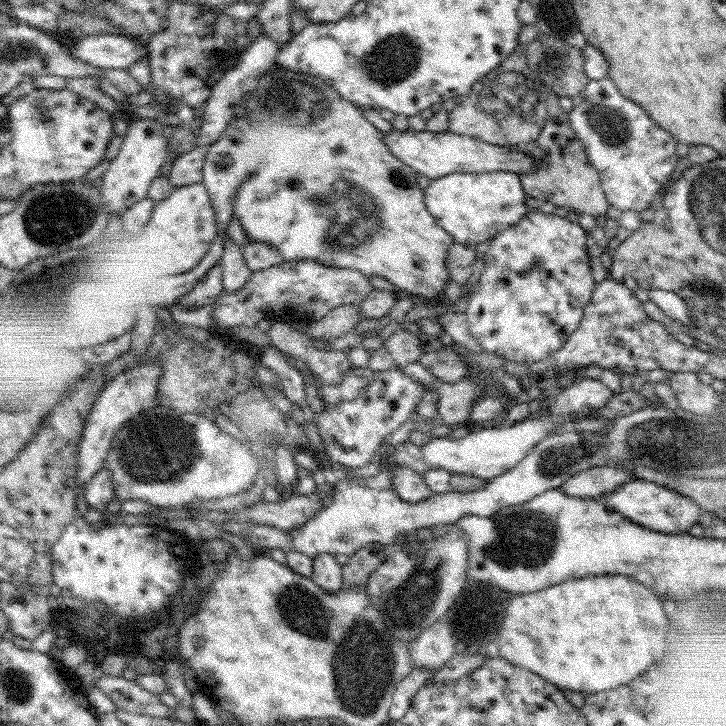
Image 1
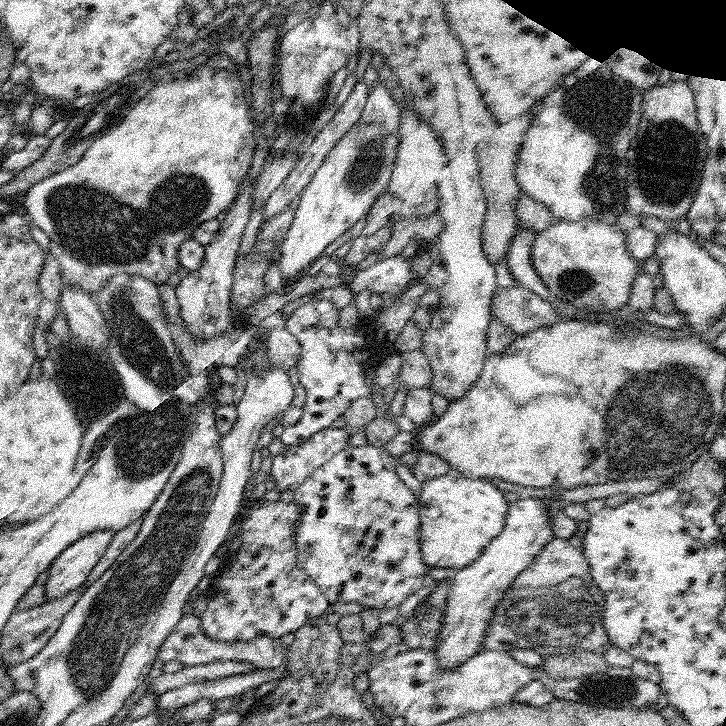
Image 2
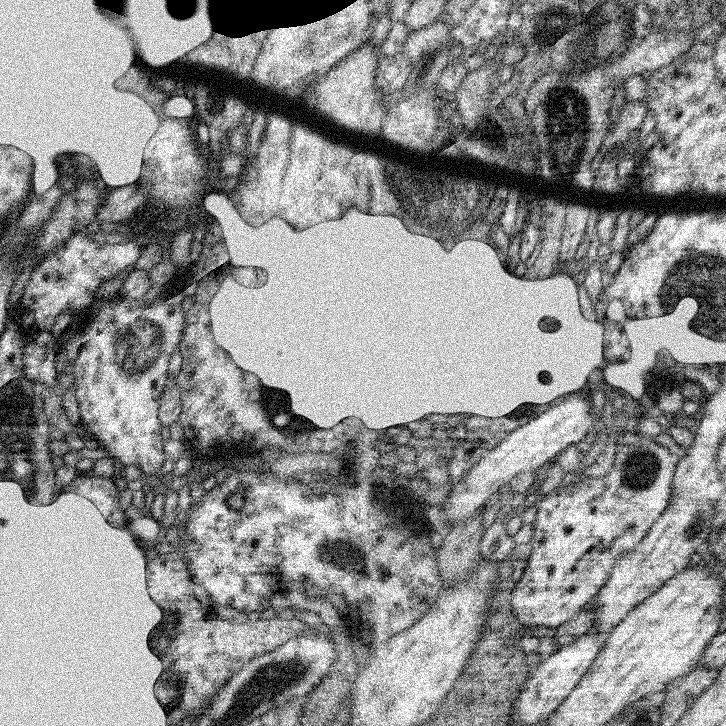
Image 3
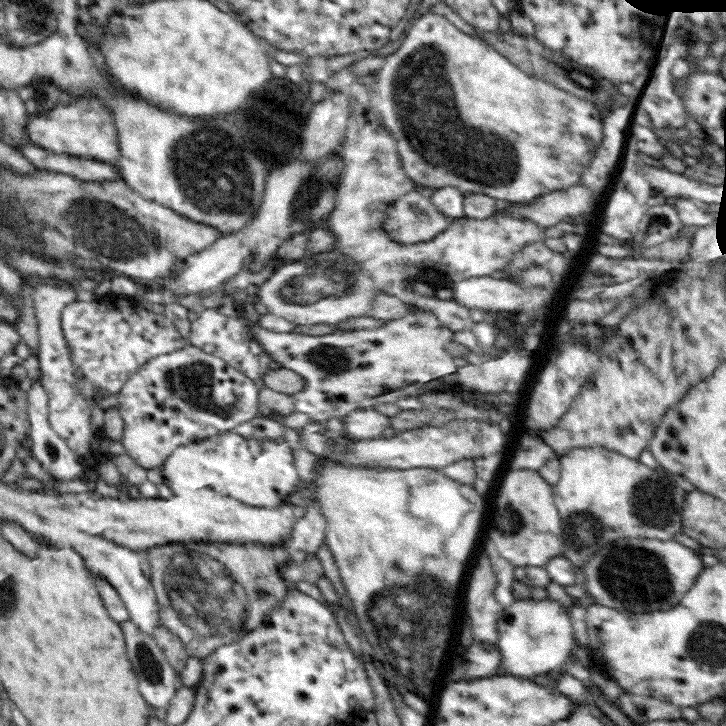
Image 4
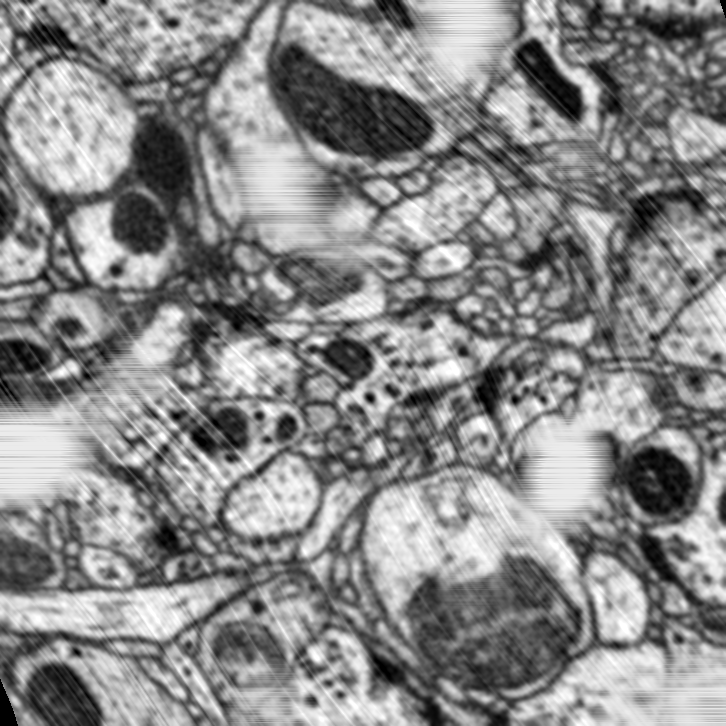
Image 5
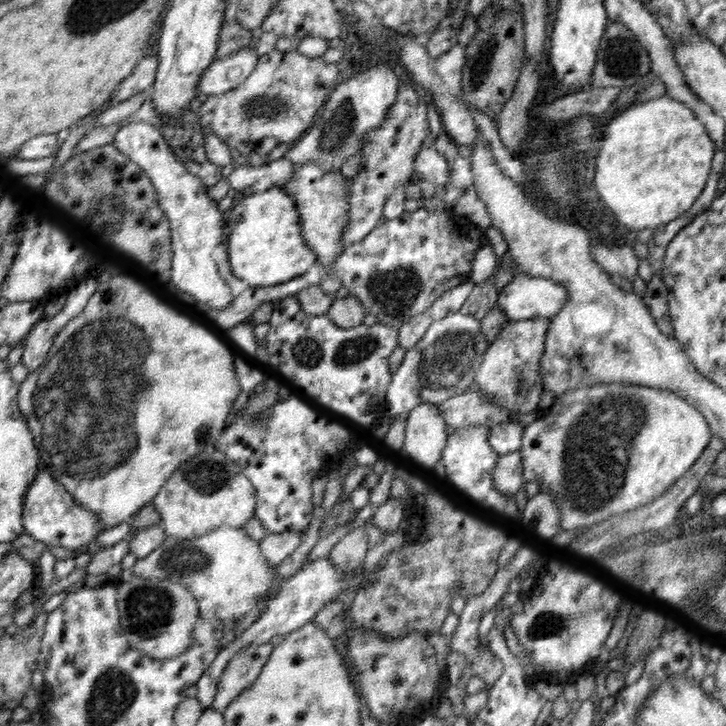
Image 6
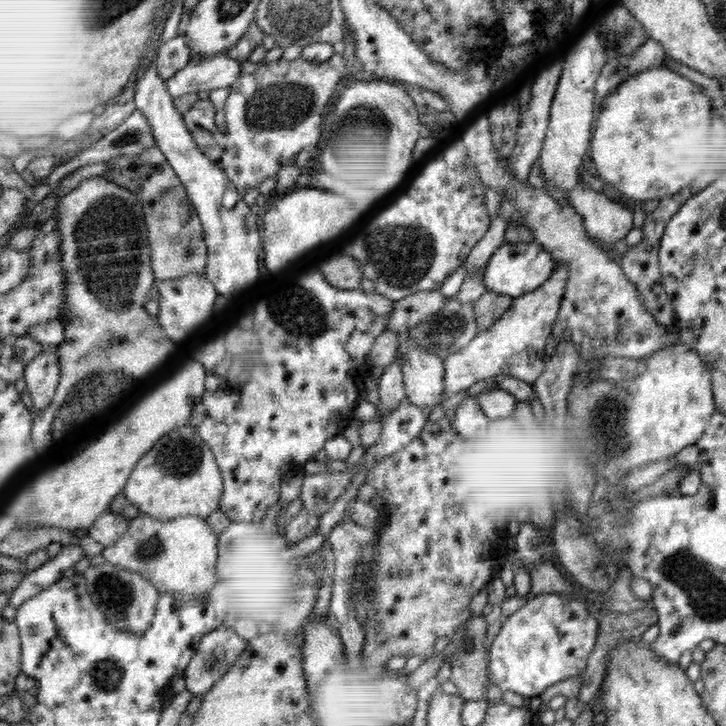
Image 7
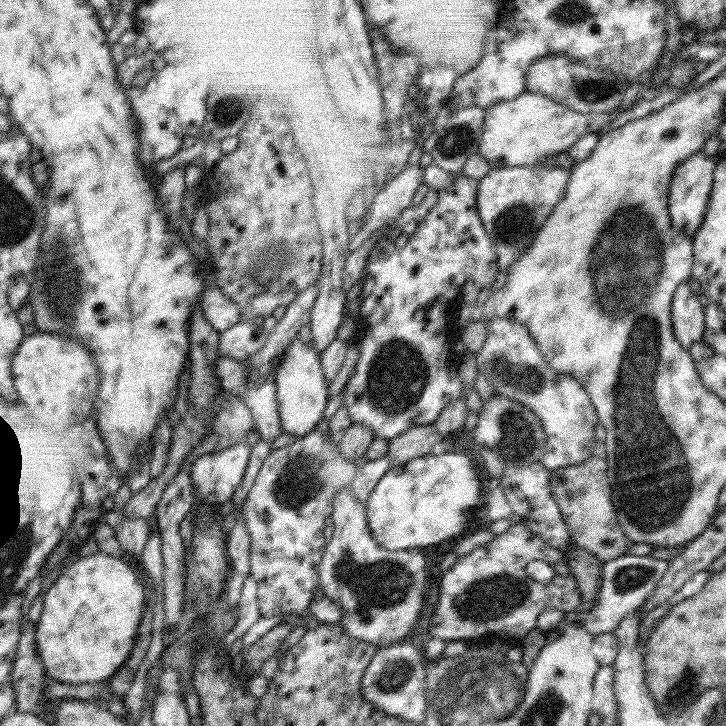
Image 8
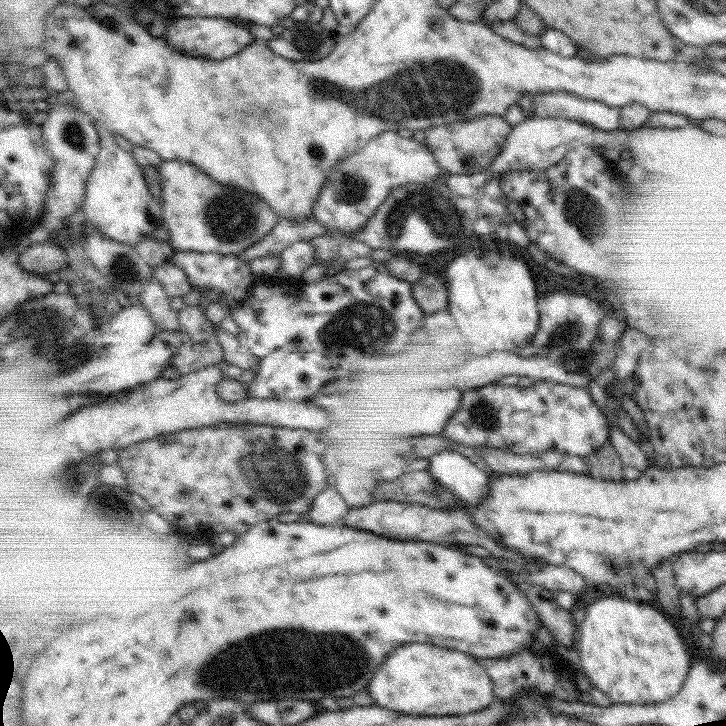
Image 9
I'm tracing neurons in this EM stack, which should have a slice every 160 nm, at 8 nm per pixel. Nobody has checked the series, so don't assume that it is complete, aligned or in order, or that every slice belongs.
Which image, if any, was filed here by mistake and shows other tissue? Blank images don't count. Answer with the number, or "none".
3

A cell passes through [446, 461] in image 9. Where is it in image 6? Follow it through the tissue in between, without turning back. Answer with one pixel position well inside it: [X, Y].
[523, 297]

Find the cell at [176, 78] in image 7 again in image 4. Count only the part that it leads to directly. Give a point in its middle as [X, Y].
[49, 447]

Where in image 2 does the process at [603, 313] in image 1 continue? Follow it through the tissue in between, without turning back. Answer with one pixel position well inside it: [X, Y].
[259, 591]

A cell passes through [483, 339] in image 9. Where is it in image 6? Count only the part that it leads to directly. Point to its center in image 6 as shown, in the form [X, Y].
[266, 245]

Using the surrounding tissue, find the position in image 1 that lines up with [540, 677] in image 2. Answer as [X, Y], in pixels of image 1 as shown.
[579, 77]

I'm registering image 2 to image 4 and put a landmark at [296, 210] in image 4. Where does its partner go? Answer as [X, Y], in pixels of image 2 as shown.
[164, 389]

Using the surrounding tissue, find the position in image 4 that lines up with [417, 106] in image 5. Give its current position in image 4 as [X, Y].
[512, 143]

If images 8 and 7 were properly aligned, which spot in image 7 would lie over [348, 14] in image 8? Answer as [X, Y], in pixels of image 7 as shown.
[319, 710]

